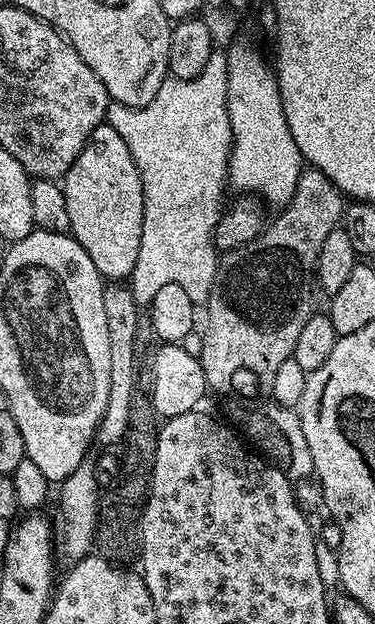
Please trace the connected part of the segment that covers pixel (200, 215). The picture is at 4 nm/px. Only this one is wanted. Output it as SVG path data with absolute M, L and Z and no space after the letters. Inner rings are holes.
M212 50L205 69L192 79L167 78L157 89L157 97L144 107L126 107L111 101L107 105L106 122L129 145L137 173L143 186L143 224L141 253L133 269L129 286L135 302L150 305L161 285L181 285L196 305L206 304L219 271L220 252L215 245L215 232L221 223L223 190L228 190L227 162L231 159L231 126L227 108L227 56L222 50Z

